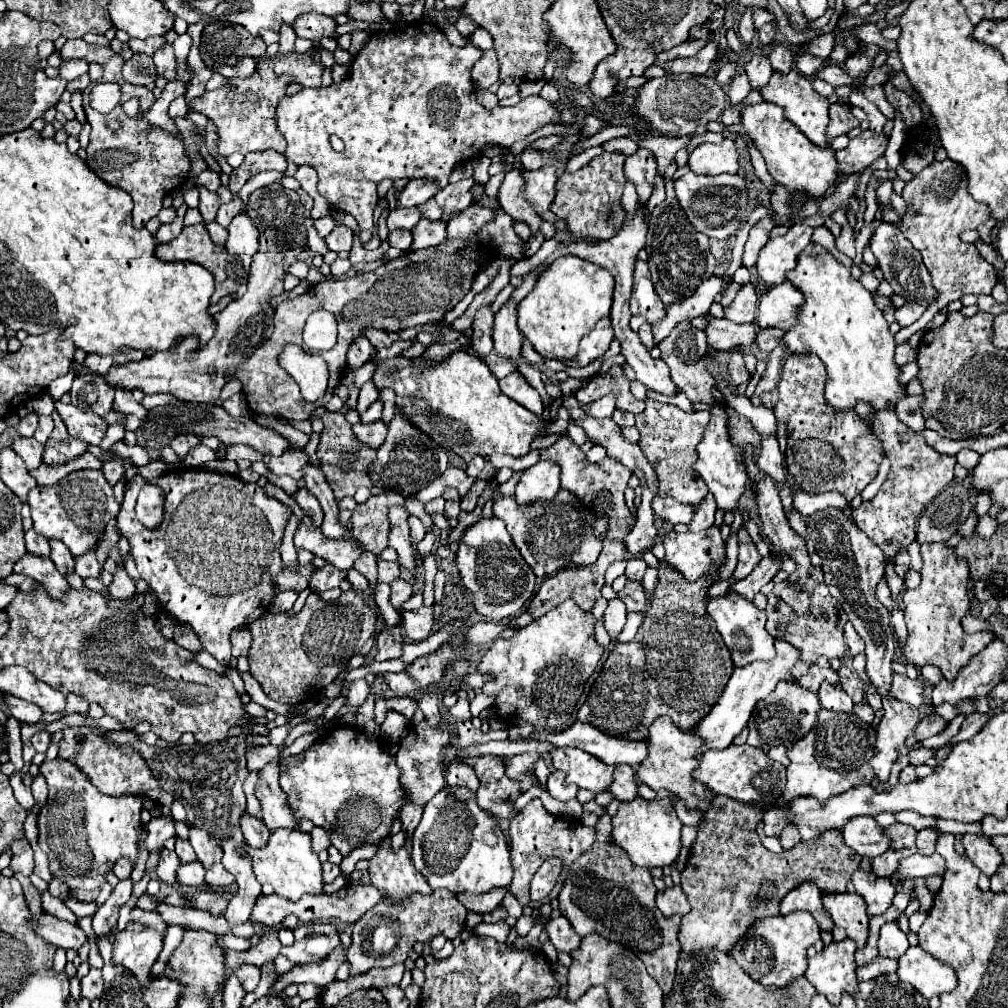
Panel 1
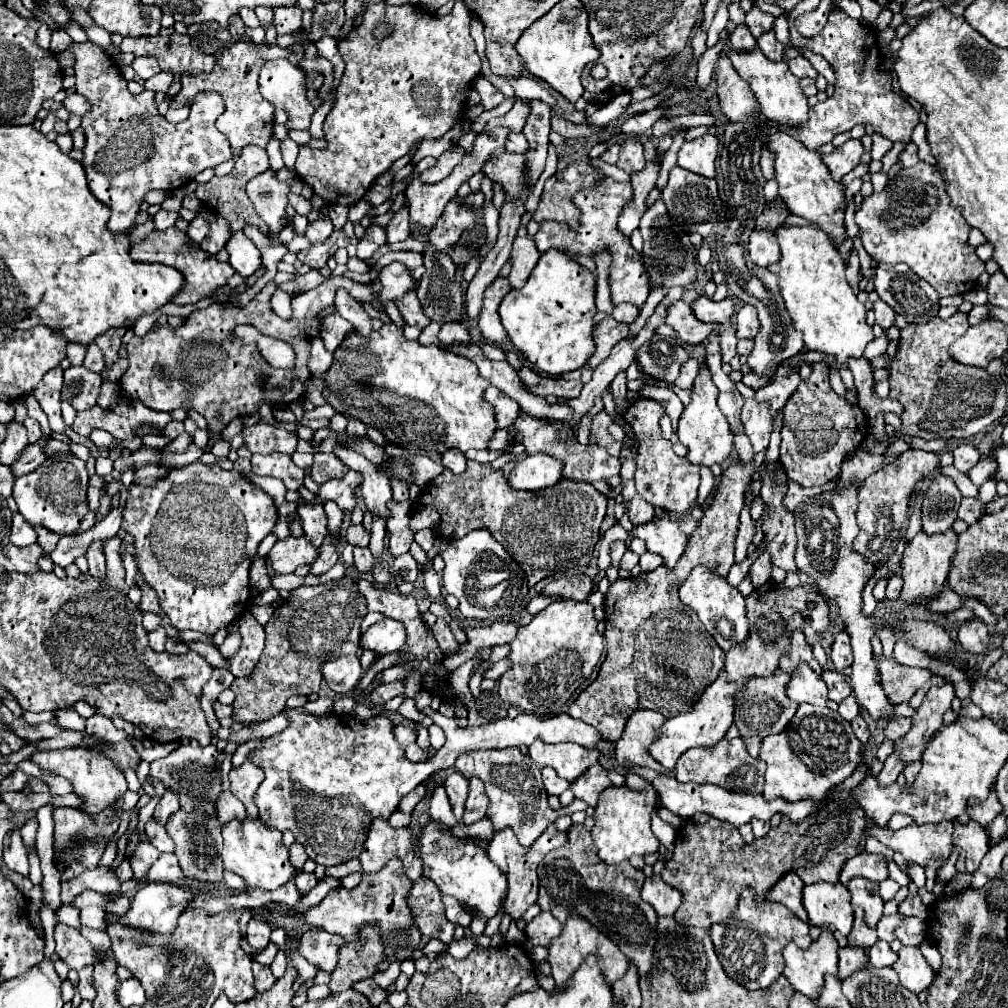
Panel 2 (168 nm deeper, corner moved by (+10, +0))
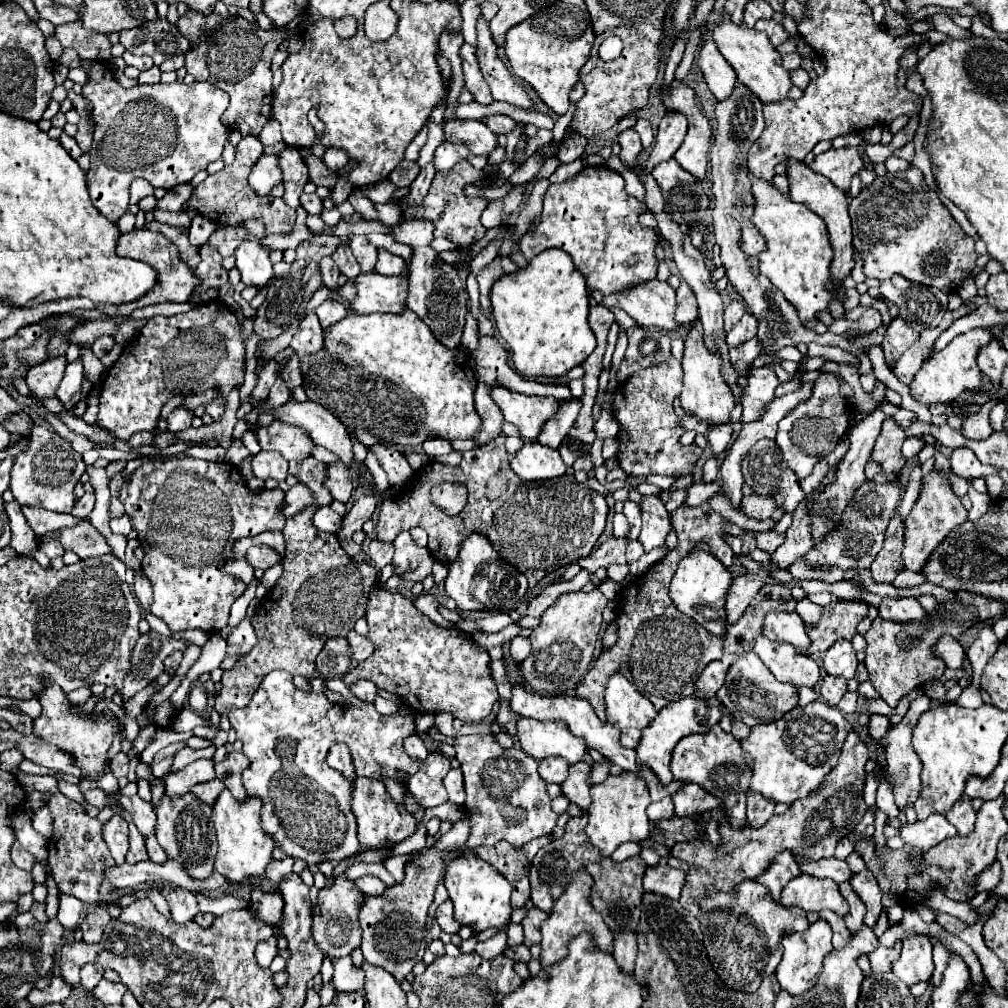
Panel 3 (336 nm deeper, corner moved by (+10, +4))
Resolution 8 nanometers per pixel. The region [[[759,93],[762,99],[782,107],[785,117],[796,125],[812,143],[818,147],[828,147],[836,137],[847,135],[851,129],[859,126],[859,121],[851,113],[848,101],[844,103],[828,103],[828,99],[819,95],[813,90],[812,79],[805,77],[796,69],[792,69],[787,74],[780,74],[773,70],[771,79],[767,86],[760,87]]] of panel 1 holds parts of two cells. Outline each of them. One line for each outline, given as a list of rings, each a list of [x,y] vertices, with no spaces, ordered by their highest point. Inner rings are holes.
[[[792,69],[787,74],[780,74],[779,71],[773,70],[767,86],[760,87],[759,93],[764,101],[782,107],[788,121],[794,123],[796,128],[800,129],[812,143],[818,147],[830,148],[830,144],[827,143],[827,127],[829,123],[828,111],[831,104],[828,103],[828,99],[813,90],[811,78],[805,77],[796,69]]]
[[[848,101],[833,103],[828,111],[827,143],[832,144],[836,137],[847,135],[851,129],[859,126],[859,121],[851,113]]]

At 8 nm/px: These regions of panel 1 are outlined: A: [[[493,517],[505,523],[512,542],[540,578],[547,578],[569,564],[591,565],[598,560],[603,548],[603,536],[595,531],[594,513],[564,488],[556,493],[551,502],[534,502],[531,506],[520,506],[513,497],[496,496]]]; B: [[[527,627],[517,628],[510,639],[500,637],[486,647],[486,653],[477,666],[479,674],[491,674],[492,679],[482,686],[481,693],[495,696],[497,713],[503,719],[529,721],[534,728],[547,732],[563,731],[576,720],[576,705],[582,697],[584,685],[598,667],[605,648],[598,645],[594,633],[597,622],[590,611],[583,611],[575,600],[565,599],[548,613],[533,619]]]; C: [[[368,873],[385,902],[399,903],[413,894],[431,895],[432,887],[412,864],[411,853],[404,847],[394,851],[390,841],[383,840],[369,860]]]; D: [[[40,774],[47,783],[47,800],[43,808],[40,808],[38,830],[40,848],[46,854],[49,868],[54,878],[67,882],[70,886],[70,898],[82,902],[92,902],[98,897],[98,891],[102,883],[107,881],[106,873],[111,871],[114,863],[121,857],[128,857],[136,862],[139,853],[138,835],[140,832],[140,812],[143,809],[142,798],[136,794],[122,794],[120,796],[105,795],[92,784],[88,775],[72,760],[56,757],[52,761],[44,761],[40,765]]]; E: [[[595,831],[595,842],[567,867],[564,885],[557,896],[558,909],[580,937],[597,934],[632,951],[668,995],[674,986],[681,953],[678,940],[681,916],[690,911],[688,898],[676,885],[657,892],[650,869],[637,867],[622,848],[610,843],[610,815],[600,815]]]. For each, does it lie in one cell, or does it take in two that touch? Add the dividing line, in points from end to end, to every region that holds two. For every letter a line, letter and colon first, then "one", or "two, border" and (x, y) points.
A: one
B: one
C: one
D: one
E: two, border (657, 892), (655, 894), (657, 908), (663, 914), (677, 913), (680, 916)

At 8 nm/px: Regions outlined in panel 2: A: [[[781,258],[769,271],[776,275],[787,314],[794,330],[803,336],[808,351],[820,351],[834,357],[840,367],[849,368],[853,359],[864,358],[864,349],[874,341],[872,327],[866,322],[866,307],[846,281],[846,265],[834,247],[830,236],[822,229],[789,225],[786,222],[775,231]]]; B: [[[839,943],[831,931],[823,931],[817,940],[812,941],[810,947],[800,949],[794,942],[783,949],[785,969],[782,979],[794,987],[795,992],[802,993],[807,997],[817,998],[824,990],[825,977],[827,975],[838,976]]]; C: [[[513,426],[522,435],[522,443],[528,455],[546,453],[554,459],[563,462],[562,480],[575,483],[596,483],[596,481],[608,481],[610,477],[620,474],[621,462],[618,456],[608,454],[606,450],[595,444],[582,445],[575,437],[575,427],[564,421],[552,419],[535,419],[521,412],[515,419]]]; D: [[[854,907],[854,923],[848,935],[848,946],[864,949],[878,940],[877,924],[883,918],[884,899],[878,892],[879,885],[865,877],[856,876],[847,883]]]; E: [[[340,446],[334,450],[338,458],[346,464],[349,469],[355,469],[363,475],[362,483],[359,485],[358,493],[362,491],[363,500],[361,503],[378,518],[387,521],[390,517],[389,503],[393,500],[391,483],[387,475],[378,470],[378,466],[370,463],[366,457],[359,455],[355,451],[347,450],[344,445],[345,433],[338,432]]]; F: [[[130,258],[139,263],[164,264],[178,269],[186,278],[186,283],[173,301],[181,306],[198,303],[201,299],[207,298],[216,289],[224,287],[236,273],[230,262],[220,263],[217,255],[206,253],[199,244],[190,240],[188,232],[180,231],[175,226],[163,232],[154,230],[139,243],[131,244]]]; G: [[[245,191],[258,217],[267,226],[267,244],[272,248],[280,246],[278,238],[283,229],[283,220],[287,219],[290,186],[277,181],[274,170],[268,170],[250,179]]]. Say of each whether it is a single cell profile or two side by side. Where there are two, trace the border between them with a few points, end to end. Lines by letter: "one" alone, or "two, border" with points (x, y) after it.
A: one
B: one
C: one
D: two, border (854, 907), (858, 905), (863, 910), (865, 922), (876, 928)
E: one
F: one
G: one

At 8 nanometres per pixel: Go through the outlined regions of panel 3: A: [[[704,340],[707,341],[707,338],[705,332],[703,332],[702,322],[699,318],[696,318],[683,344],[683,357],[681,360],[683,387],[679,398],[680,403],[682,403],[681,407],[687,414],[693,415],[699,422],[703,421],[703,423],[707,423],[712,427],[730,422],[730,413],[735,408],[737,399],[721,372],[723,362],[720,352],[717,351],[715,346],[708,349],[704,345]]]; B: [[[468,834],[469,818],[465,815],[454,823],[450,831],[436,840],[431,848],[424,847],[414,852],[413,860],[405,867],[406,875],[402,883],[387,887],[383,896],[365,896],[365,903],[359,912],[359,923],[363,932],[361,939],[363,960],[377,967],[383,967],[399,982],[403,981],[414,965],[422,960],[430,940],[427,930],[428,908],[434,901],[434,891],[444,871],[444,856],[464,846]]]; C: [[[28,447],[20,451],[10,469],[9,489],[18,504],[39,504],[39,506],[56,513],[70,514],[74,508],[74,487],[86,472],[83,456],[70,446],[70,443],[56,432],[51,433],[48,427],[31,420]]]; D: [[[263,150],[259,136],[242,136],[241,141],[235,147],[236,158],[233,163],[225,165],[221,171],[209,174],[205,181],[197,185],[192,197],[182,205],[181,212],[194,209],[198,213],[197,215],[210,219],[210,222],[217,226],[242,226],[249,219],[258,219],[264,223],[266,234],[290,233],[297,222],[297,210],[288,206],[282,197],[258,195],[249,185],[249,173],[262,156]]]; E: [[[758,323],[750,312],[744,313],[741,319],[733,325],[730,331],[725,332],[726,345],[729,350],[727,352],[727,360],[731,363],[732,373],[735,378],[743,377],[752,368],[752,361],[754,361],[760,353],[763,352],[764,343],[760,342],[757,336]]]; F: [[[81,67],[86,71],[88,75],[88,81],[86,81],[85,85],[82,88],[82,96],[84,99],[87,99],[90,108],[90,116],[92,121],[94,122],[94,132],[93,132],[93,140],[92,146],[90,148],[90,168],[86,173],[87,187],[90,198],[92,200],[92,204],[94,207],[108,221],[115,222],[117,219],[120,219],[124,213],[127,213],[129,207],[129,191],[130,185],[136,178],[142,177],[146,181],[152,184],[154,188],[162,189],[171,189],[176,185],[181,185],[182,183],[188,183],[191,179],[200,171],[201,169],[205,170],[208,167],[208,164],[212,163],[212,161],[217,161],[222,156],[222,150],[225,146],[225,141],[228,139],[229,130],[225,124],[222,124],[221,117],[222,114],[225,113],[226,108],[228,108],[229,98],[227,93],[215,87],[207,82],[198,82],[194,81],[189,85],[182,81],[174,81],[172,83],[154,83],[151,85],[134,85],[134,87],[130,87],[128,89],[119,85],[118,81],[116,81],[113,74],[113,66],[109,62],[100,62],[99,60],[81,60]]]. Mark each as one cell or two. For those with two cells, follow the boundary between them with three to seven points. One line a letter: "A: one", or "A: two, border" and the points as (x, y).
A: one
B: one
C: one
D: one
E: two, border (757, 336), (752, 336), (744, 342), (729, 348)
F: one

